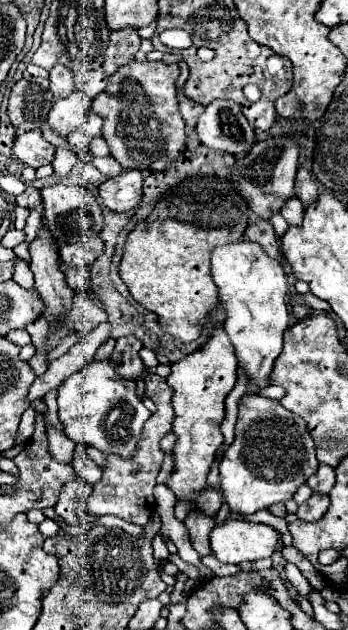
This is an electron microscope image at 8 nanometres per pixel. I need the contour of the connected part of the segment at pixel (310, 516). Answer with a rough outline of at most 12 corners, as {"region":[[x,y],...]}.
{"region":[[312,494],[298,508],[304,522],[318,522],[326,514],[328,496]]}

